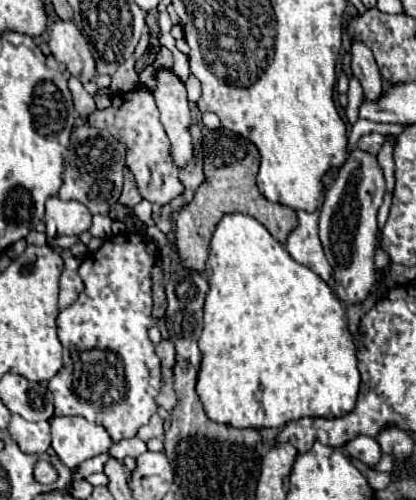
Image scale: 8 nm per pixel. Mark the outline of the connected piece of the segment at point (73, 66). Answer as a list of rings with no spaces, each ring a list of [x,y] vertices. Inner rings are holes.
[[[57,19],[51,27],[49,49],[53,57],[67,67],[67,71],[77,77],[81,83],[87,83],[97,75],[95,61],[89,51],[87,41],[83,39],[81,31],[71,21]]]

